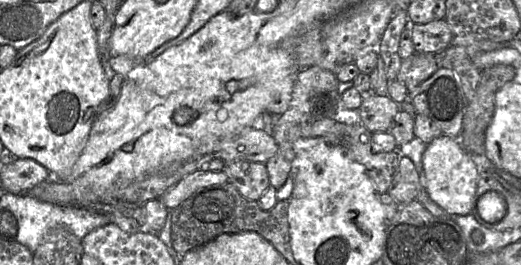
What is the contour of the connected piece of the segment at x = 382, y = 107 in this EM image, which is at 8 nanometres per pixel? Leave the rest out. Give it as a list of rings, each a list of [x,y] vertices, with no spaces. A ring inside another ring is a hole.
[[[363,94],[357,110],[357,120],[370,132],[389,131],[390,125],[401,109],[387,94]]]

